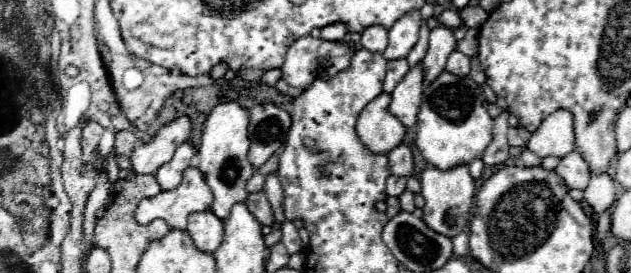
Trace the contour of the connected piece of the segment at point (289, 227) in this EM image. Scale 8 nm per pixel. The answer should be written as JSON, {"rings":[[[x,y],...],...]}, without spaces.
{"rings":[[[285,221],[283,227],[281,227],[281,233],[283,233],[281,243],[287,247],[287,251],[297,253],[301,249],[301,239],[299,239],[299,231],[293,225],[293,221]]]}

